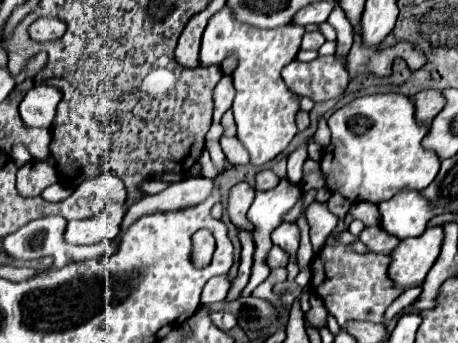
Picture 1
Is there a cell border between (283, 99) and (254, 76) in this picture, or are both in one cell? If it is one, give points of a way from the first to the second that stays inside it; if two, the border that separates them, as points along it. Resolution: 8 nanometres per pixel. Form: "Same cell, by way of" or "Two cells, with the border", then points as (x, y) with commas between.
Same cell, by way of (270, 84)

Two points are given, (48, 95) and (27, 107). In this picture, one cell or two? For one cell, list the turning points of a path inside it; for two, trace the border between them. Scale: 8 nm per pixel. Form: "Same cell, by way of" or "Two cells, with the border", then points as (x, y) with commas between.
Same cell, by way of (38, 102)

